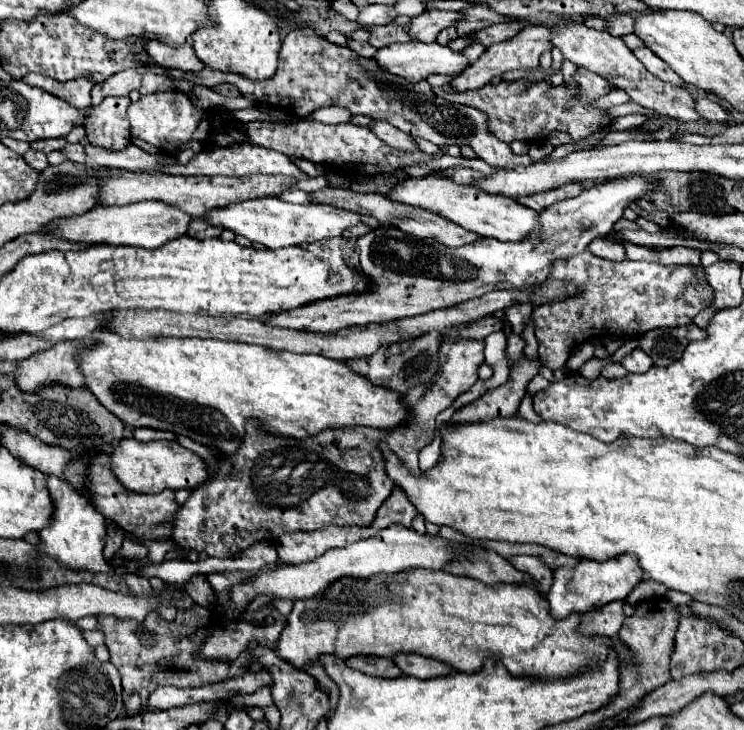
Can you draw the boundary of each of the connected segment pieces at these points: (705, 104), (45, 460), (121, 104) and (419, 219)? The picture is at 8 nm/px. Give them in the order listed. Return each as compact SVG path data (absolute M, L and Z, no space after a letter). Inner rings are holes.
M704 98L696 102L696 110L710 122L728 122L728 112L714 100Z
M4 426L2 432L2 444L20 460L30 464L32 468L44 472L44 474L54 474L60 476L66 462L70 462L72 452L62 450L58 446L46 446L38 442L38 438L26 434L24 430L16 430L10 426Z
M106 98L102 104L90 108L90 116L86 122L86 140L92 146L106 148L106 150L124 150L130 144L130 124L126 118L126 108L130 98Z
M322 188L314 194L310 194L316 202L320 204L330 204L330 206L336 206L336 208L346 208L346 210L352 210L352 212L358 212L358 214L368 214L368 216L374 216L376 220L380 220L382 224L386 226L394 226L398 230L402 230L404 234L410 234L414 238L432 238L444 246L464 246L464 244L470 244L470 242L476 242L480 236L476 236L474 232L468 232L464 230L462 226L454 226L452 222L436 216L436 214L430 214L422 208L412 208L412 206L406 206L406 204L398 204L398 202L390 202L386 196L382 194L358 194L358 192L352 192L352 190L342 190L342 188Z

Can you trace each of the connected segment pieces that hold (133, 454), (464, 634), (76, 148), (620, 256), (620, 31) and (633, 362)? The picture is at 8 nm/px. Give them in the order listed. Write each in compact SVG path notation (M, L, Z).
M122 438L118 442L118 448L112 454L112 462L114 462L114 472L118 480L122 482L122 486L126 486L132 492L156 494L166 488L194 490L194 486L200 486L208 478L206 464L198 454L180 446L178 442L168 442L168 440L138 442L136 438Z
M404 570L396 576L372 578L372 584L354 584L356 580L342 578L334 582L322 598L310 598L310 602L294 602L294 612L288 616L288 626L284 628L276 654L288 660L292 666L302 668L308 662L318 662L322 654L334 654L336 658L350 656L384 656L392 658L396 652L414 652L448 664L458 672L478 672L482 662L490 656L498 656L510 674L526 674L540 678L568 678L582 668L600 664L606 660L610 650L616 650L620 660L628 660L628 650L618 642L604 636L582 636L576 632L580 624L578 614L570 614L562 620L552 618L548 602L532 588L518 584L498 584L484 586L478 580L466 576L454 576L442 570Z
M80 143L67 144L61 150L72 162L84 164L87 159L87 156L84 152L84 147Z
M604 237L594 239L587 248L590 252L600 258L612 261L624 261L627 259L625 248L622 244L610 242Z
M618 14L608 18L608 30L612 36L624 36L624 34L632 34L634 32L634 16L630 14Z
M636 348L632 354L628 354L628 356L622 360L622 366L624 366L628 372L642 374L642 372L648 372L648 370L652 368L652 360L650 360L640 348Z

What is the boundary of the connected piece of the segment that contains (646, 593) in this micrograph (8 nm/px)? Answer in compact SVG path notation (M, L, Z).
M650 578L650 580L640 582L640 584L632 590L632 594L630 594L626 600L628 600L628 604L636 604L636 602L640 602L640 600L648 600L648 598L664 596L666 590L668 590L666 586L662 586L662 584L658 584L658 582L654 582L654 580Z

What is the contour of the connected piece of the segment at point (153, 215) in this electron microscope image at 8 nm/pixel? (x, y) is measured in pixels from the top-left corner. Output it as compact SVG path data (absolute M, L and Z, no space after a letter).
M148 200L130 206L96 206L86 214L70 216L56 220L48 234L62 236L72 242L88 242L88 244L126 244L126 246L142 246L142 248L158 248L174 238L186 234L190 226L190 216L170 204Z

